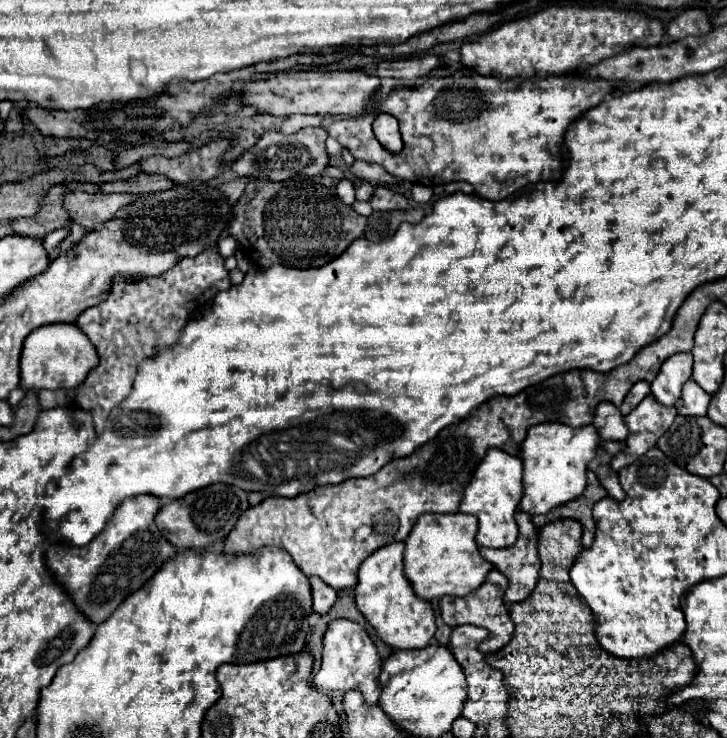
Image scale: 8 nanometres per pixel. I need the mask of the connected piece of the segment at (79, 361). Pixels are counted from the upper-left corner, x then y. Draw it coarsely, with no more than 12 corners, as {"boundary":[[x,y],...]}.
{"boundary":[[74,324],[40,326],[24,342],[20,386],[76,388],[96,368]]}

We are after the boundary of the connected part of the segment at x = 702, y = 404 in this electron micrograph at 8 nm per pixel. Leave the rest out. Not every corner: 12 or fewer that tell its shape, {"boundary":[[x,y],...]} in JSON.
{"boundary":[[694,380],[682,388],[682,416],[706,416],[710,394]]}

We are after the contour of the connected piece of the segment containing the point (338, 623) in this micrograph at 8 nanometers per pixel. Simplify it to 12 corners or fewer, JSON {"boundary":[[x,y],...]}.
{"boundary":[[334,620],[316,688],[380,698],[382,660],[368,632]]}

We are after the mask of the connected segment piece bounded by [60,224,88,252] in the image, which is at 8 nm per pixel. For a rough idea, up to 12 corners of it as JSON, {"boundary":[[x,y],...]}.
{"boundary":[[72,224],[70,236],[60,244],[66,252],[76,246],[86,232],[86,228]]}

